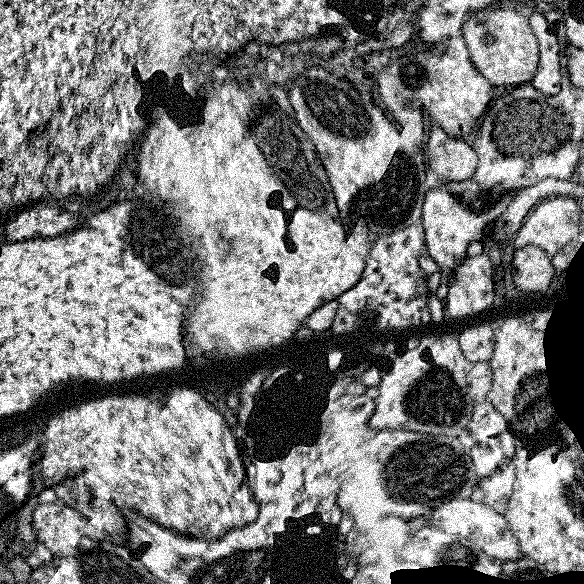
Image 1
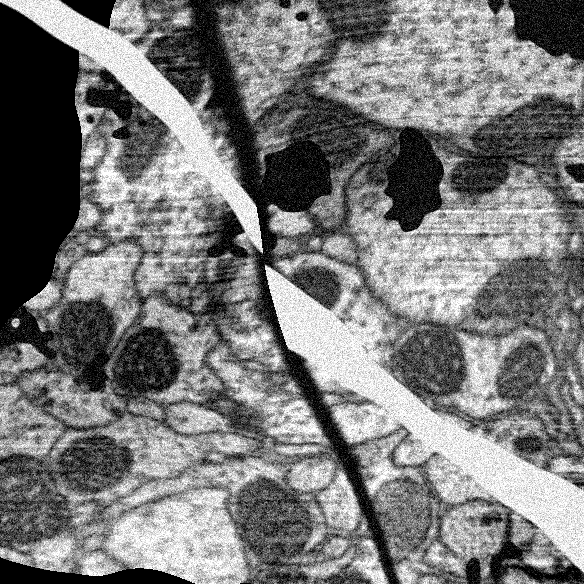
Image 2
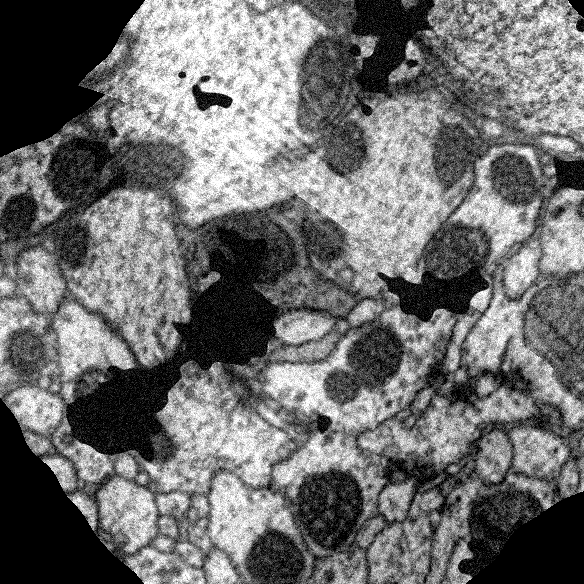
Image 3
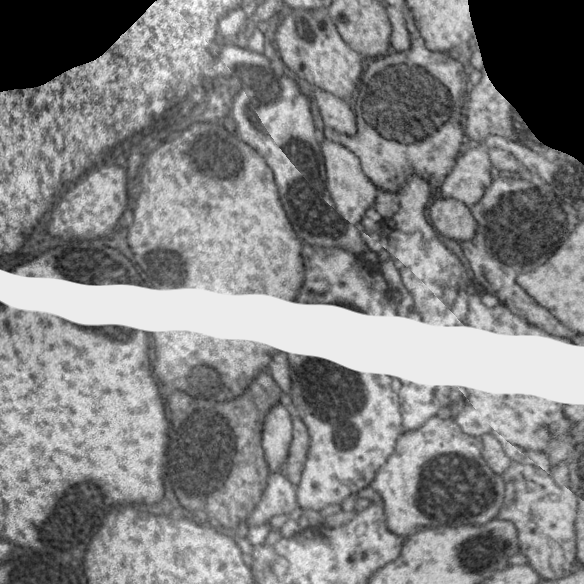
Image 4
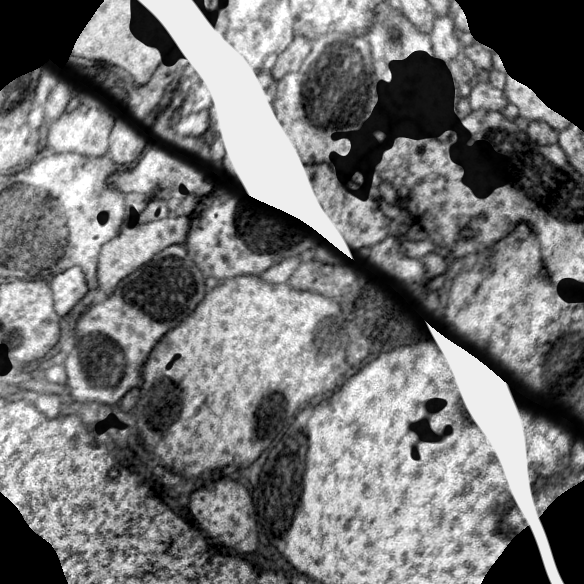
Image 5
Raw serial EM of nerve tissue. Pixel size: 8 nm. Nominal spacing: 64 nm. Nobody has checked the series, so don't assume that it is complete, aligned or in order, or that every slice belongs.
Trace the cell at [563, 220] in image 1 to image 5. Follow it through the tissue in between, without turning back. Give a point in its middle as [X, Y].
[91, 132]

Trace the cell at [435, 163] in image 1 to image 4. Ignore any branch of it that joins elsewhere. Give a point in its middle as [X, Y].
[336, 111]

